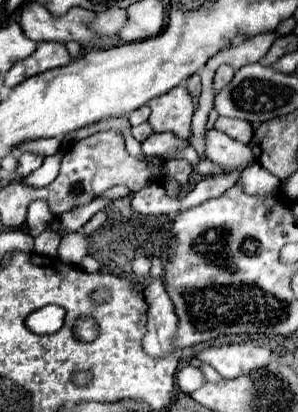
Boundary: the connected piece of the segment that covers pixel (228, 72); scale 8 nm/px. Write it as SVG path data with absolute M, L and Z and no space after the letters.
M219 66L217 68L215 78L213 78L215 94L219 94L219 88L223 88L223 84L229 84L231 82L231 76L233 76L233 68L231 66Z

